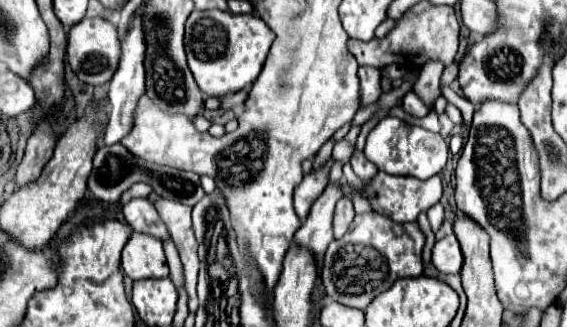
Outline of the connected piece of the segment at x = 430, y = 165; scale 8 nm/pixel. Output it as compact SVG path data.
M387 117L369 131L365 143L365 157L375 163L379 171L385 171L389 175L411 175L417 179L429 179L445 167L449 147L445 139L437 133L431 133L423 127L407 125L397 117Z

